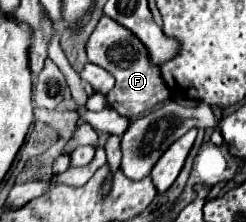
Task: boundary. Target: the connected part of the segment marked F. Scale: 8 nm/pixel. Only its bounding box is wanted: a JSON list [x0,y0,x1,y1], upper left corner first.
[86,16,170,118]

